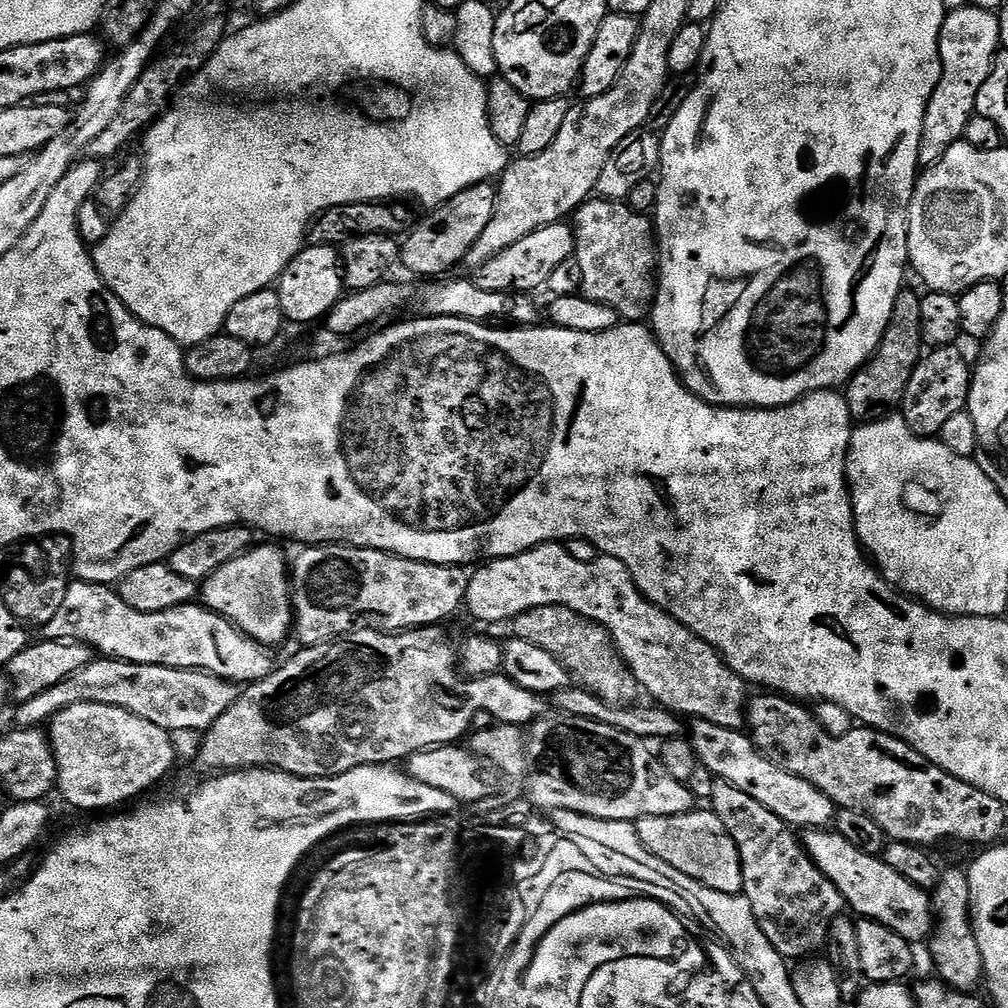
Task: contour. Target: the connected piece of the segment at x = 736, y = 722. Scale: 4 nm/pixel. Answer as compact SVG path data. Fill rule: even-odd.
M553 542L550 544L539 544L536 548L526 550L517 556L504 556L500 560L490 560L481 563L471 573L468 582L468 593L464 599L466 612L473 616L476 620L485 620L488 624L500 624L511 622L523 612L534 610L538 606L566 606L570 610L574 610L578 614L582 614L591 620L597 620L601 626L612 635L612 641L616 644L617 650L622 654L622 658L630 666L630 670L636 675L637 682L640 683L641 689L645 693L648 692L653 696L657 705L671 708L673 712L684 718L695 718L705 720L706 722L714 722L718 726L726 726L727 728L743 729L746 724L746 695L744 696L744 688L746 689L746 681L734 671L734 669L721 658L716 649L711 648L702 638L698 638L686 626L682 626L682 622L678 622L668 612L661 610L656 604L651 604L644 595L638 590L638 586L634 582L634 578L630 574L630 570L622 562L618 562L618 558L601 554L594 562L578 562L578 558L570 558L567 547L563 543Z

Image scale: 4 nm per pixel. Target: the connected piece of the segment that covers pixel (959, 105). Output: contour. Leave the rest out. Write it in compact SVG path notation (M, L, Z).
M961 6L945 15L940 31L940 65L944 74L926 106L924 133L920 143L921 165L937 164L942 154L950 150L950 146L964 140L964 131L970 118L977 115L978 90L982 90L986 78L990 78L992 65L996 63L1001 48L1000 17L996 12L975 6Z

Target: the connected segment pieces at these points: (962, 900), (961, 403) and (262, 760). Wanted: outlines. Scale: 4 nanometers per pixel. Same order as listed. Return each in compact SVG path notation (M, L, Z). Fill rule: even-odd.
M963 867L941 871L940 881L934 890L934 912L938 919L934 924L934 931L930 937L932 944L932 960L936 963L935 975L943 980L950 988L957 988L959 992L969 994L977 991L976 987L985 983L982 950L976 941L972 929L970 915L970 882L967 871Z
M956 346L932 348L927 354L921 355L914 374L910 374L910 382L904 391L902 415L915 436L939 437L942 426L946 426L946 422L950 418L954 418L954 414L965 411L968 407L968 395L970 394L974 368L971 363L968 365L967 358L958 349L959 347Z
M433 626L430 628L414 628L410 632L355 632L354 634L350 634L349 636L341 636L335 640L330 641L328 644L314 644L311 646L301 647L299 650L301 652L296 652L292 657L289 658L288 661L285 662L284 665L277 667L273 672L265 678L265 680L257 680L256 683L247 685L237 695L236 701L230 706L230 710L226 710L226 714L222 714L222 718L218 718L218 722L214 722L210 727L206 729L203 733L202 739L204 741L200 744L200 753L196 756L196 764L198 767L204 771L204 774L219 774L225 770L239 770L241 768L274 768L278 772L288 772L291 776L301 776L302 778L306 778L307 780L324 780L328 776L341 776L342 774L346 774L350 770L354 770L355 768L361 768L362 766L370 766L371 764L379 764L381 766L392 766L397 762L407 761L409 756L413 756L414 754L418 754L419 752L424 752L428 748L438 748L442 744L456 744L457 742L463 741L465 737L469 735L470 729L477 723L476 715L479 712L489 712L493 717L491 718L493 721L502 723L502 724L519 724L521 726L531 725L532 721L539 720L541 716L545 715L546 712L546 700L545 697L537 696L535 692L531 692L530 690L526 690L522 686L518 686L510 679L509 676L505 676L503 674L497 674L495 676L474 676L469 678L461 669L458 667L458 648L452 645L452 640L450 637L444 633L445 629L440 626Z

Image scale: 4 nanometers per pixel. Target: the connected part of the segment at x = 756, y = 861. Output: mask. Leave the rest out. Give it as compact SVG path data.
M716 780L711 792L711 811L726 826L730 838L734 838L734 846L738 846L744 883L742 894L750 902L762 934L770 938L770 946L789 962L815 957L827 945L833 921L845 911L841 892L812 861L797 829L778 818L774 810L766 810L762 802L725 780Z

